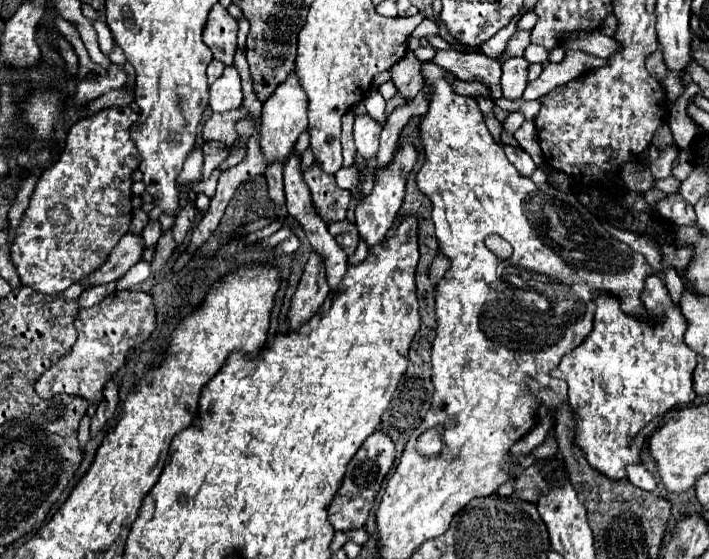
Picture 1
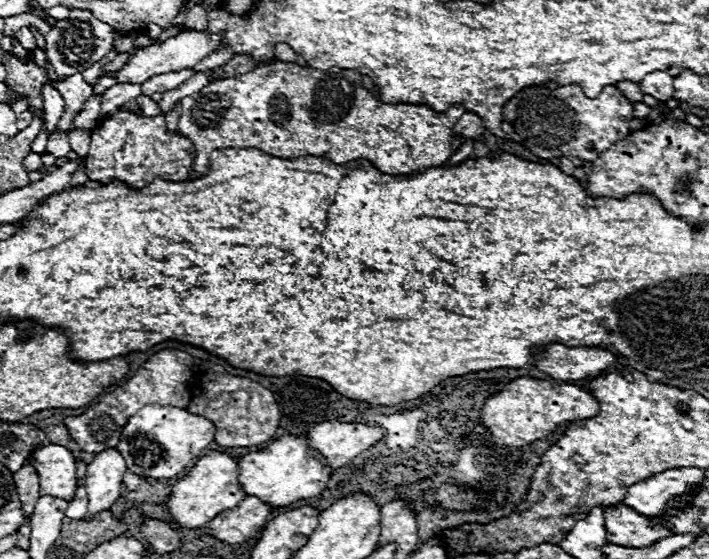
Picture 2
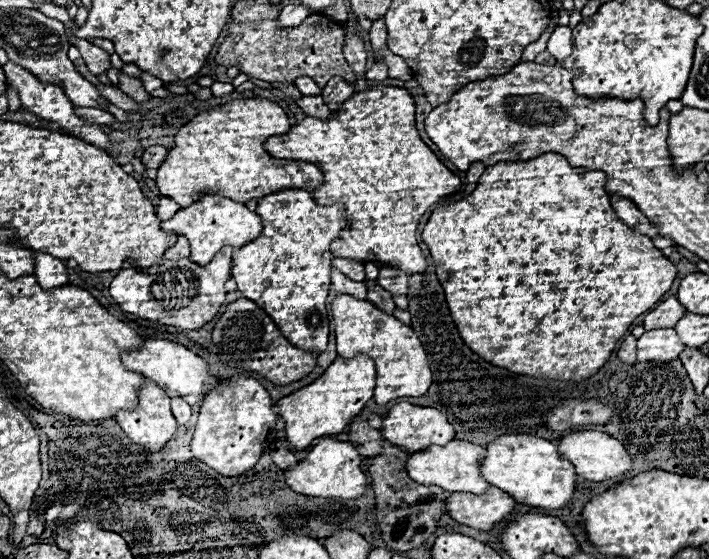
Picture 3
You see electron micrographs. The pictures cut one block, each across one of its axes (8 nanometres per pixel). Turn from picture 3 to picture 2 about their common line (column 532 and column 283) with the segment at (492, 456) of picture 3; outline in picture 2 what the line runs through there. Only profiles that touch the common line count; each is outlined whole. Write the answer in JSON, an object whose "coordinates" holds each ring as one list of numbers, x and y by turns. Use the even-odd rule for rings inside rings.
{"coordinates":[[282,436,266,448,248,452,238,460,238,482,246,496,258,496,272,508,318,496,326,488,330,474,328,464,308,448,304,436]]}

